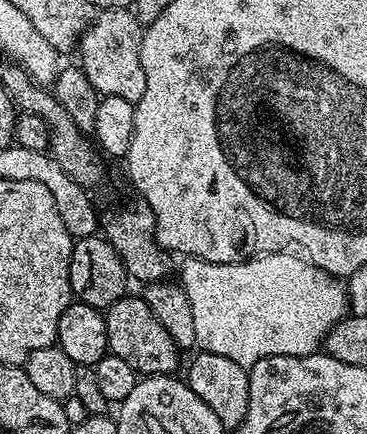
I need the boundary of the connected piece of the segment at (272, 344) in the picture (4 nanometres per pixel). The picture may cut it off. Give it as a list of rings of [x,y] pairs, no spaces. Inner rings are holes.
[[[288,250],[269,252],[236,264],[215,264],[193,256],[179,261],[178,280],[190,298],[199,351],[222,354],[249,369],[262,358],[309,356],[323,345],[328,331],[349,315],[345,281],[292,255],[296,254]]]

